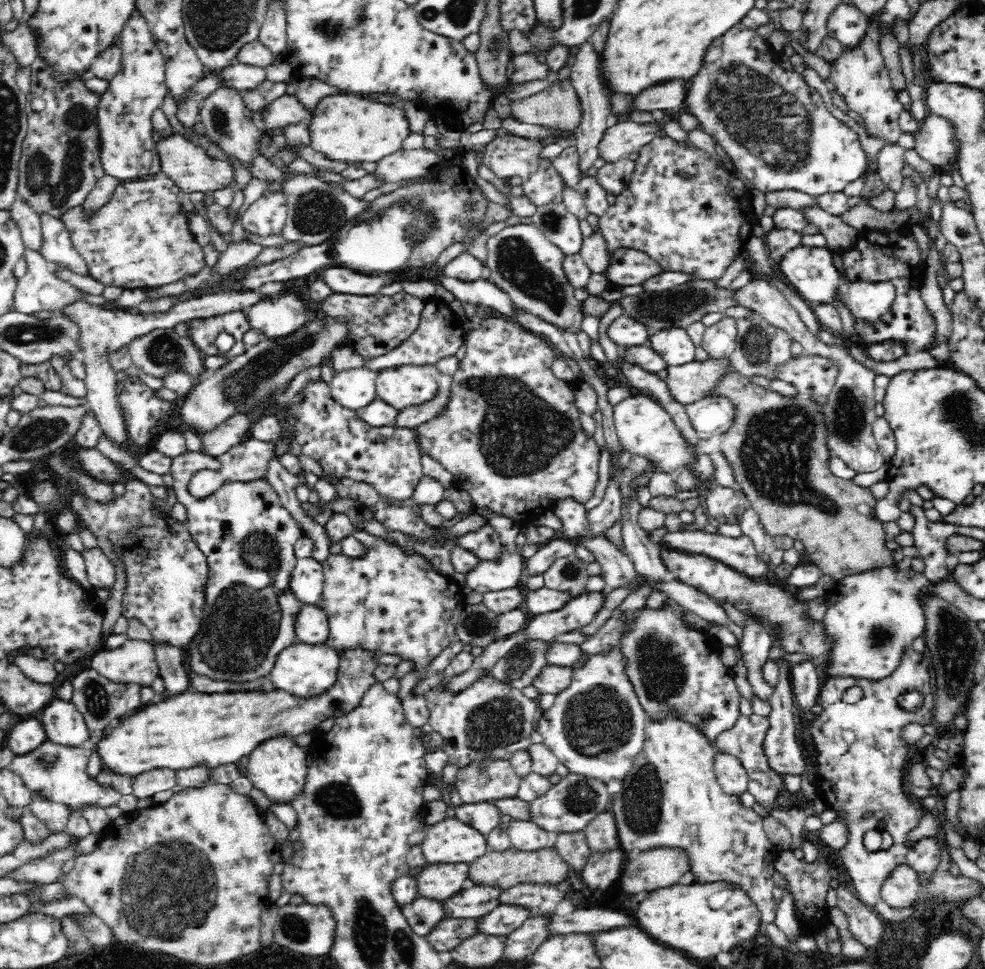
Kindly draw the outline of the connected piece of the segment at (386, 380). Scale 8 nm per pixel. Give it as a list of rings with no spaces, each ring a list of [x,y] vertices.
[[[414,365],[396,367],[379,372],[376,376],[376,399],[390,404],[397,411],[406,407],[415,407],[432,400],[439,391],[442,373],[434,365],[416,367]]]

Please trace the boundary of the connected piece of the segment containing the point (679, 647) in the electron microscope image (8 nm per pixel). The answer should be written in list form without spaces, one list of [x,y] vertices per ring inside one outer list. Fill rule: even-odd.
[[[672,600],[664,610],[643,608],[636,614],[636,624],[621,640],[622,652],[627,658],[627,675],[648,718],[664,718],[670,710],[698,725],[714,745],[720,732],[732,728],[741,715],[737,687],[731,668],[716,660],[706,638],[692,631],[687,612]]]

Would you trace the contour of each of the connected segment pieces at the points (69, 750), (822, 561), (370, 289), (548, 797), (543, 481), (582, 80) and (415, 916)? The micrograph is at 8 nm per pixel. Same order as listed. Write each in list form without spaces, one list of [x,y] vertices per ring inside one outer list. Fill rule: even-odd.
[[[46,740],[30,750],[28,754],[15,755],[9,769],[20,776],[26,786],[34,793],[40,793],[40,799],[51,803],[66,805],[70,812],[82,810],[85,806],[98,806],[108,809],[117,807],[122,792],[112,786],[100,786],[96,778],[86,774],[91,749],[88,745],[62,746]]]
[[[732,371],[718,378],[710,392],[712,397],[724,397],[732,401],[734,416],[732,426],[720,434],[723,456],[729,462],[738,486],[756,511],[765,532],[770,536],[788,535],[804,545],[804,556],[798,566],[818,566],[832,580],[854,573],[867,572],[882,565],[892,565],[892,551],[885,548],[886,532],[883,523],[874,517],[874,504],[870,489],[860,487],[852,480],[834,476],[828,467],[833,455],[826,438],[826,421],[823,406],[820,408],[814,397],[784,396],[779,392],[758,386],[746,376]]]
[[[328,266],[319,272],[320,279],[332,289],[333,293],[356,294],[370,296],[388,284],[384,278],[372,274],[364,274],[344,266]]]
[[[569,772],[569,774],[560,778],[556,784],[551,784],[550,788],[542,794],[530,800],[528,802],[528,807],[530,807],[530,820],[540,826],[542,830],[546,832],[559,832],[559,833],[571,833],[579,830],[584,830],[585,826],[592,820],[598,812],[604,812],[605,810],[610,809],[610,804],[612,800],[612,794],[608,793],[606,789],[606,783],[603,783],[601,780],[596,778],[582,776]]]
[[[500,317],[479,318],[475,328],[465,329],[465,335],[466,356],[462,358],[456,372],[452,374],[448,402],[444,404],[444,408],[440,413],[432,416],[428,422],[424,422],[424,424],[420,424],[414,429],[420,452],[434,458],[448,472],[452,472],[456,486],[470,495],[470,503],[472,503],[474,510],[488,509],[494,514],[512,519],[515,524],[520,526],[526,525],[529,521],[534,522],[540,514],[562,499],[573,498],[576,499],[576,502],[584,505],[592,498],[598,483],[598,463],[601,450],[593,438],[586,437],[584,431],[580,431],[579,410],[576,403],[574,403],[574,393],[572,393],[573,383],[558,379],[552,372],[551,365],[557,358],[554,347],[550,346],[548,341],[545,341],[542,337],[525,329],[517,320]]]
[[[586,38],[582,44],[578,44],[578,52],[574,55],[573,62],[570,66],[570,82],[576,90],[580,107],[582,107],[581,120],[575,134],[578,169],[580,169],[580,178],[582,178],[587,176],[588,168],[592,168],[594,160],[599,157],[598,146],[610,127],[609,121],[612,120],[612,112],[610,111],[609,96],[605,92],[605,86],[603,86],[599,74],[598,53],[594,50],[589,38]]]
[[[419,896],[410,904],[401,905],[412,930],[420,936],[427,936],[438,922],[448,917],[443,901]]]

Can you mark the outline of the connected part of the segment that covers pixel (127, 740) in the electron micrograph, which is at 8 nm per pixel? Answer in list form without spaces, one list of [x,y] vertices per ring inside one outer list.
[[[354,649],[351,651],[344,651],[339,656],[339,668],[337,672],[337,681],[324,696],[316,697],[316,700],[300,700],[297,699],[296,696],[288,695],[282,691],[277,691],[269,687],[269,689],[265,692],[254,692],[254,691],[234,691],[234,692],[225,692],[221,694],[205,694],[200,693],[195,690],[190,690],[188,692],[184,692],[184,694],[172,695],[167,699],[163,699],[162,701],[156,701],[153,704],[146,705],[141,711],[137,711],[131,716],[126,716],[126,718],[120,718],[116,722],[112,724],[111,727],[106,729],[108,734],[96,744],[96,750],[98,750],[98,754],[100,754],[100,758],[102,758],[102,764],[104,766],[108,766],[110,770],[114,770],[116,774],[130,774],[130,776],[135,777],[136,775],[142,774],[144,772],[148,772],[154,768],[170,768],[173,771],[180,770],[180,768],[192,768],[192,766],[209,766],[210,768],[216,768],[216,766],[220,766],[220,764],[230,764],[236,763],[238,758],[242,758],[242,756],[248,756],[254,748],[260,742],[264,742],[264,740],[268,740],[268,738],[272,738],[272,736],[280,736],[280,734],[289,734],[290,736],[298,736],[306,732],[311,732],[317,730],[319,724],[326,720],[327,718],[334,718],[336,716],[340,716],[340,714],[344,714],[346,712],[350,712],[353,708],[356,708],[358,704],[360,704],[361,699],[364,697],[364,694],[368,691],[370,686],[373,686],[376,683],[376,679],[374,679],[374,668],[376,668],[377,662],[373,658],[373,654],[370,651],[364,651],[362,649]]]

